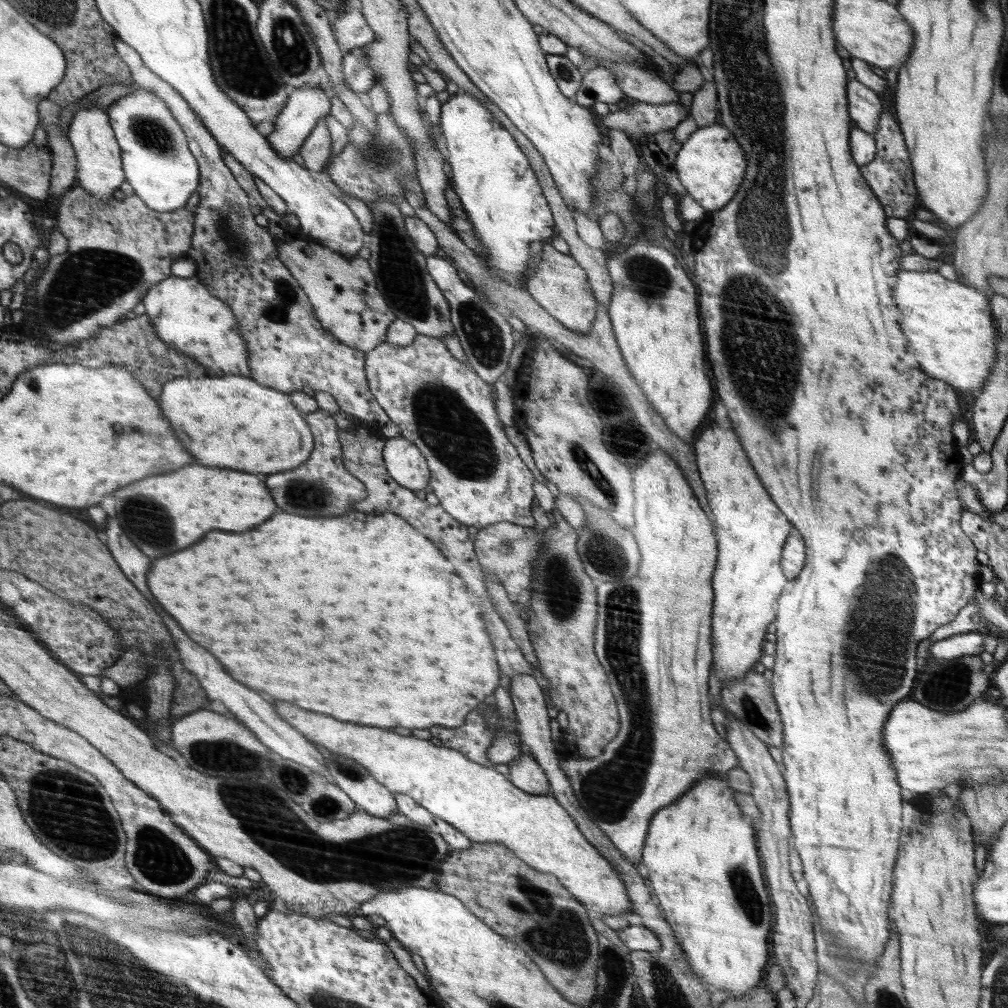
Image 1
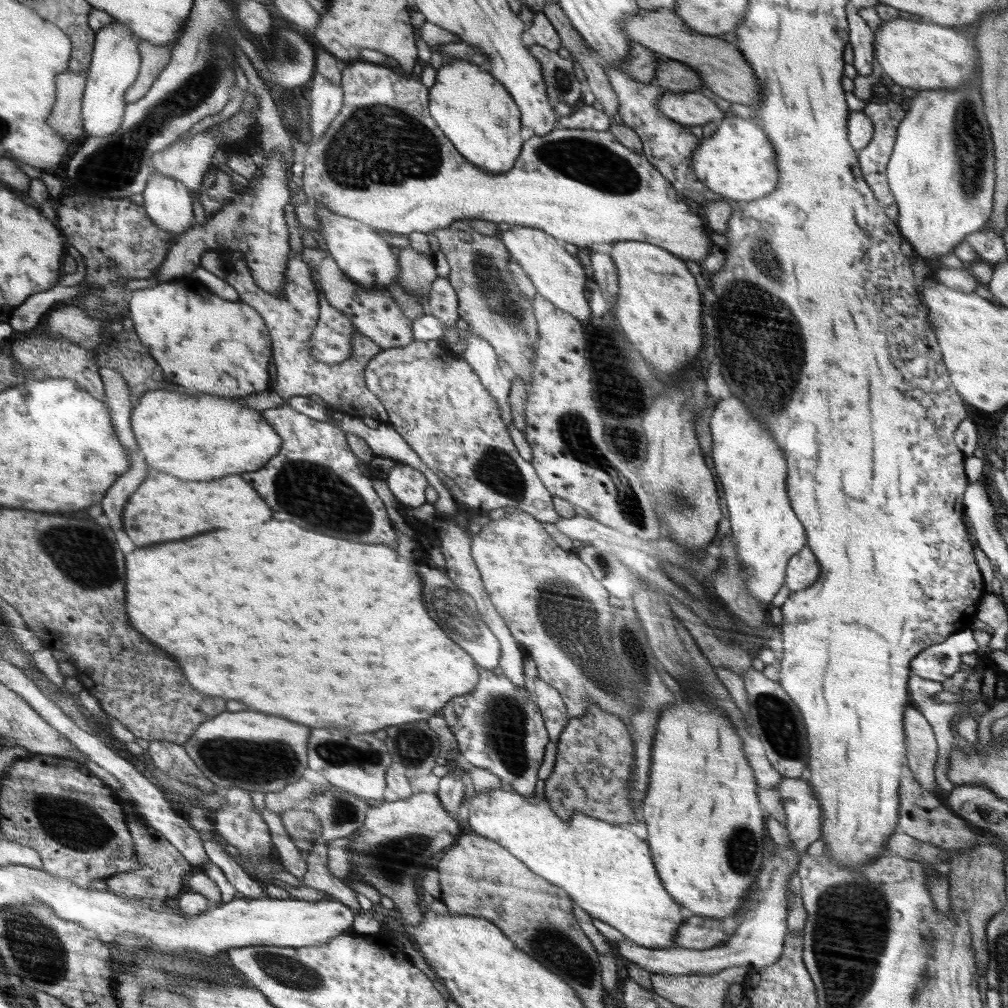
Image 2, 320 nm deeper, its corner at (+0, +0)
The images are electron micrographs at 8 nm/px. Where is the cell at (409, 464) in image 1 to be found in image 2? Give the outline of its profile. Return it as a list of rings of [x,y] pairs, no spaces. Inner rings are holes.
[[[399,463],[391,468],[389,476],[385,479],[390,491],[406,509],[418,508],[426,503],[424,491],[429,486],[429,481],[424,472],[412,468],[406,463]]]

